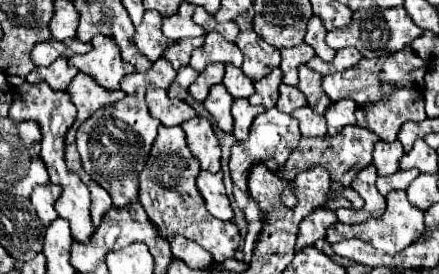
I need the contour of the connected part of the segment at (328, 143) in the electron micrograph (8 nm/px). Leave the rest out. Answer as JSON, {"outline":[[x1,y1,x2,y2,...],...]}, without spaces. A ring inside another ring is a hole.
{"outline":[[345,126,337,136,317,136,317,138,303,136,297,150,289,156,285,168,295,168,303,172,309,170,309,166,325,166,331,174,331,180,337,180,343,186,351,186,355,174,373,160,373,146,377,142,379,142,377,134,361,126]]}

